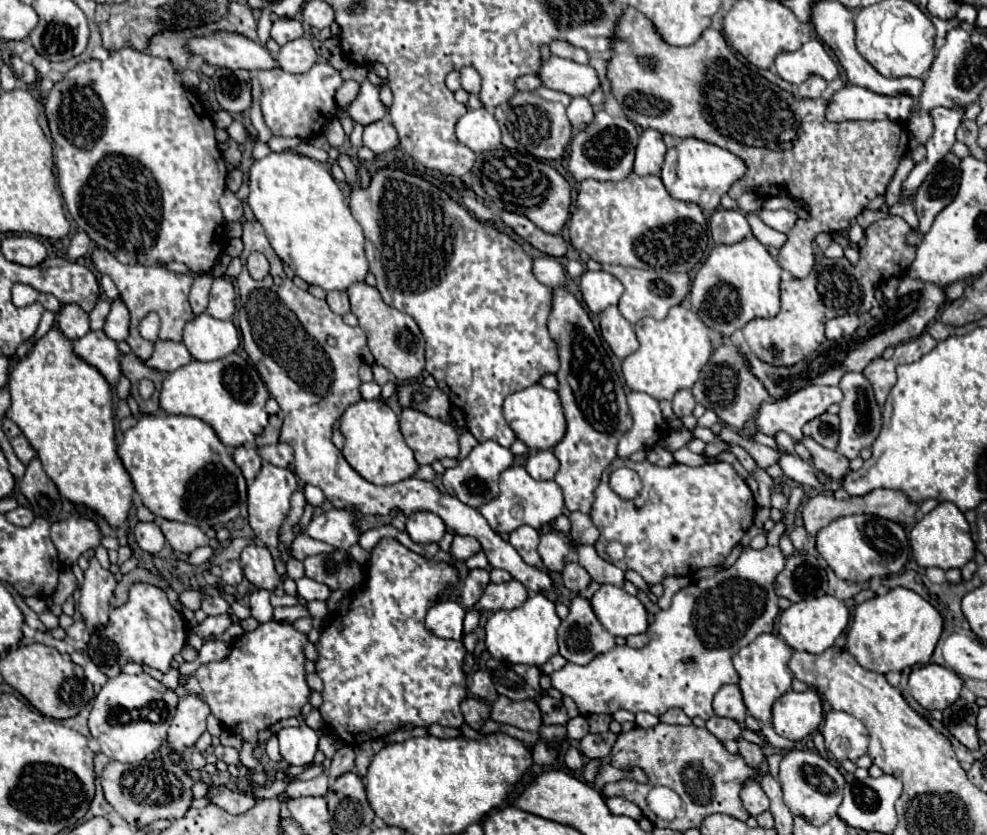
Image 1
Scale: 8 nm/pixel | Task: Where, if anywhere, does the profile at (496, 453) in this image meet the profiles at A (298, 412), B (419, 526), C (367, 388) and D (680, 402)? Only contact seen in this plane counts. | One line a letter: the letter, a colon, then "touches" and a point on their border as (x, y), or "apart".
A: touches (460, 500)
B: apart
C: apart
D: apart

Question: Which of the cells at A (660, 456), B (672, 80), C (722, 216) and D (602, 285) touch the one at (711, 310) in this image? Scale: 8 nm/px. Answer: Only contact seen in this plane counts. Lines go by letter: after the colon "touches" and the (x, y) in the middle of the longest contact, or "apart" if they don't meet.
A: apart
B: touches (779, 264)
C: touches (734, 243)
D: apart

